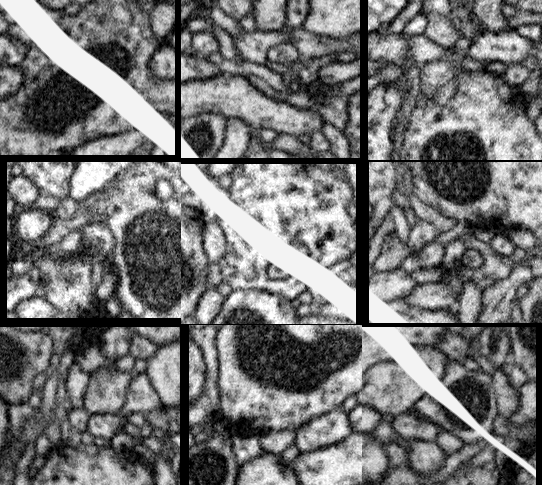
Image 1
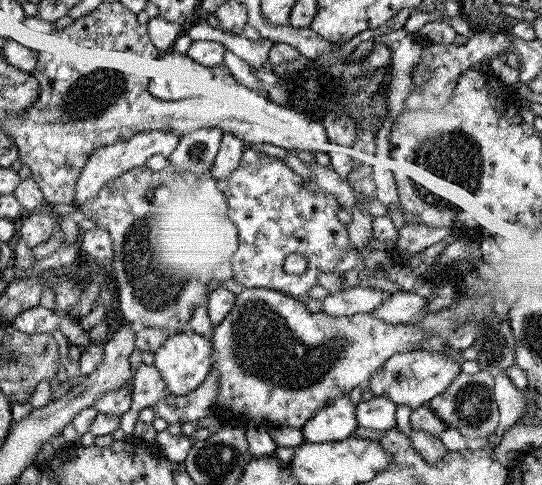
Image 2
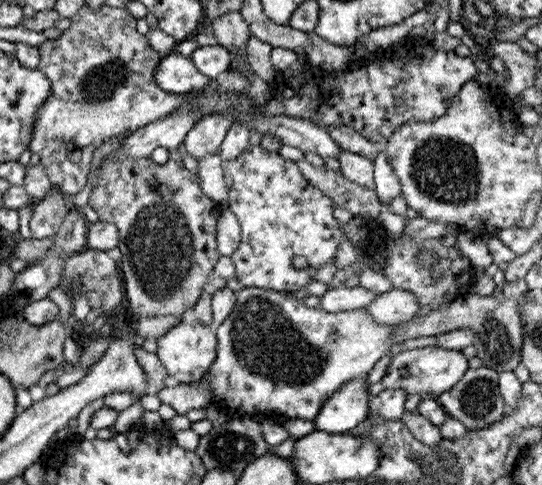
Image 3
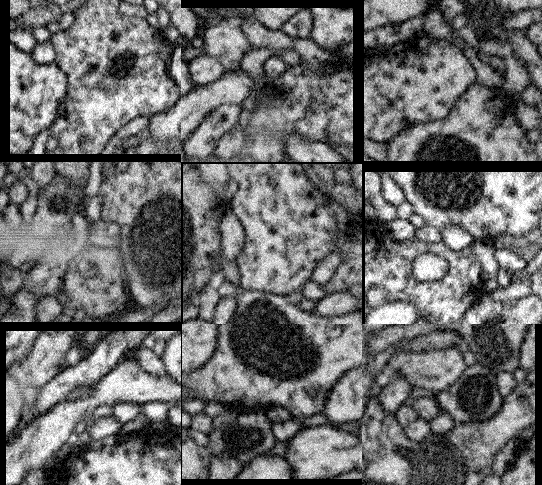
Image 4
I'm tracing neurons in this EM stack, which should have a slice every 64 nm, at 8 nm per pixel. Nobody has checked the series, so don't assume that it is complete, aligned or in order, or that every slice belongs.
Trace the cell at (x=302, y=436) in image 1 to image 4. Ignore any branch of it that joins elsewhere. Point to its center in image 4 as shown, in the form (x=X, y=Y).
(x=350, y=398)

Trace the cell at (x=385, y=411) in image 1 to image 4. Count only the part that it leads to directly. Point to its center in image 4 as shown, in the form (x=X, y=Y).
(x=437, y=370)

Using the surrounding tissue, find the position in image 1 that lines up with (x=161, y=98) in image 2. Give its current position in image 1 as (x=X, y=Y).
(x=168, y=74)

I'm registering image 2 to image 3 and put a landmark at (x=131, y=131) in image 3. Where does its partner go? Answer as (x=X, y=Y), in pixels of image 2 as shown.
(x=128, y=138)

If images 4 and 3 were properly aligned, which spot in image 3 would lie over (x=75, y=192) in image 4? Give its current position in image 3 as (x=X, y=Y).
(x=75, y=194)

